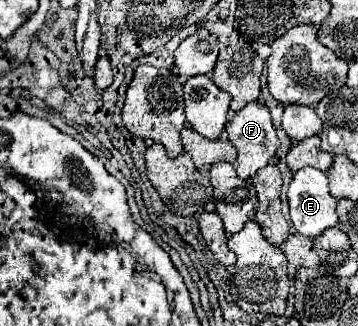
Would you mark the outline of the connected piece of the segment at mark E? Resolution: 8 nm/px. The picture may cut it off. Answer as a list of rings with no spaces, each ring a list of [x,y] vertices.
[[[302,167],[294,171],[294,179],[288,187],[288,203],[290,203],[290,219],[296,227],[298,233],[306,237],[318,237],[324,229],[334,227],[338,223],[338,213],[336,213],[336,203],[338,199],[330,193],[328,187],[328,175],[320,169],[314,167]]]

